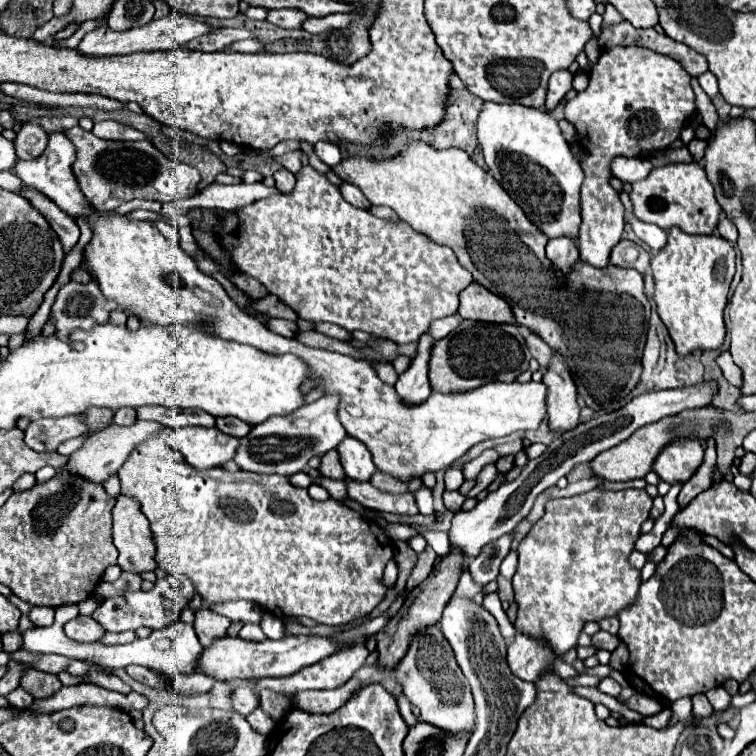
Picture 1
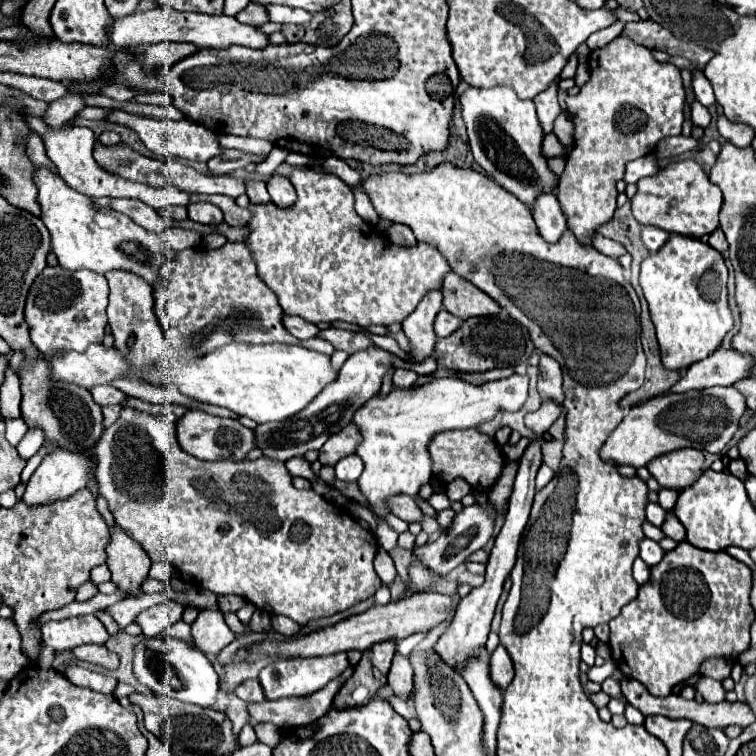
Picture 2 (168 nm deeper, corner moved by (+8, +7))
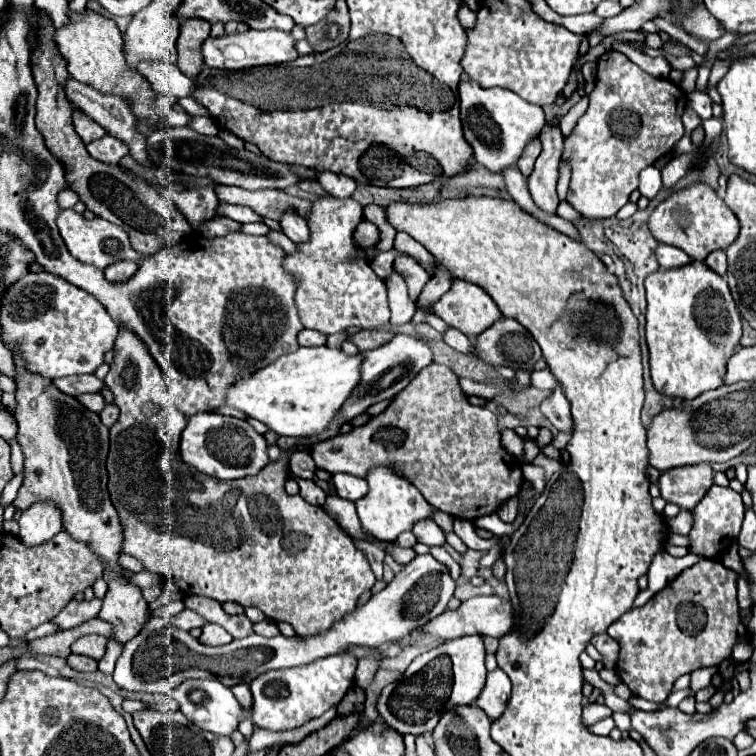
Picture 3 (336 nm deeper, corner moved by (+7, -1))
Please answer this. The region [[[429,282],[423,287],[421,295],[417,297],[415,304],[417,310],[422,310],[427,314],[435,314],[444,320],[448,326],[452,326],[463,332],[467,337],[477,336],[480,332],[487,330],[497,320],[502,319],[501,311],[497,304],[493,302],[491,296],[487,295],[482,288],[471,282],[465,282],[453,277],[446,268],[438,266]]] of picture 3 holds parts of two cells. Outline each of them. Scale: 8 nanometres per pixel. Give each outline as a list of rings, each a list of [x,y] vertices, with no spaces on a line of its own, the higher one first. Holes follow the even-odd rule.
[[[438,266],[437,272],[434,274],[434,277],[431,277],[429,282],[423,287],[421,295],[415,301],[417,310],[422,310],[427,314],[433,314],[432,305],[449,291],[453,278],[453,275],[442,266]]]
[[[455,277],[449,291],[432,305],[432,309],[448,326],[467,337],[477,336],[502,319],[501,311],[487,292],[476,284]]]

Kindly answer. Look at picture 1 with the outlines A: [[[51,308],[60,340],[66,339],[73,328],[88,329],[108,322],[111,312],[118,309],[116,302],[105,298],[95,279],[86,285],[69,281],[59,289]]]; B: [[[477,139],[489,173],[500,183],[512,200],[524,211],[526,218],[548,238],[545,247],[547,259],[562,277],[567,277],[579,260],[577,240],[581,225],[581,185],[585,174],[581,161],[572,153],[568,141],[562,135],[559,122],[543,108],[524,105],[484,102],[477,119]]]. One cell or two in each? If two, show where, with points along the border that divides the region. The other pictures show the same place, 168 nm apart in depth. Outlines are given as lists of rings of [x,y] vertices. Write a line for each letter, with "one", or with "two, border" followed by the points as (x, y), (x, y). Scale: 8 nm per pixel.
A: one
B: two, border (548, 239), (563, 236), (576, 242)

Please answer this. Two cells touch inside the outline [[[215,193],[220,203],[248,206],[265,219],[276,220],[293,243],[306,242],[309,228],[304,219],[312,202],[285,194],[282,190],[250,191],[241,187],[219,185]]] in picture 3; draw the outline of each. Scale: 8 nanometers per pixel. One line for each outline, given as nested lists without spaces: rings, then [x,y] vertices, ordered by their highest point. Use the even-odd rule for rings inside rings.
[[[219,185],[215,193],[220,203],[248,206],[265,219],[278,221],[283,212],[293,207],[302,217],[309,213],[312,202],[285,194],[282,190],[266,189],[250,191],[241,187]]]
[[[293,207],[283,212],[278,224],[293,243],[306,242],[309,238],[307,221],[297,211],[294,211]]]

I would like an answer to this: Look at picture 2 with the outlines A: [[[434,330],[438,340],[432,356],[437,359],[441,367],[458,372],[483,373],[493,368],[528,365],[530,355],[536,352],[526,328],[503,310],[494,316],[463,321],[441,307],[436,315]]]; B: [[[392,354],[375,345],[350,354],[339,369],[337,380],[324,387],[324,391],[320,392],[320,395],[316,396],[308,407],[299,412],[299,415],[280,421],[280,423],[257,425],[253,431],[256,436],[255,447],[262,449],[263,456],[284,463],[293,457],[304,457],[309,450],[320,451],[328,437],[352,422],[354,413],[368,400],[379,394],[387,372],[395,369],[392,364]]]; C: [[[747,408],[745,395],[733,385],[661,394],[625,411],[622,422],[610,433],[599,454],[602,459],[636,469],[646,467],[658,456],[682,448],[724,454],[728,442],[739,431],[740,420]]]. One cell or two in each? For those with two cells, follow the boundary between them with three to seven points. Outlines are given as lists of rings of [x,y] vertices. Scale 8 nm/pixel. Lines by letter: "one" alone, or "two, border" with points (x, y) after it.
A: two, border (462, 320), (454, 333), (441, 337), (438, 340)
B: one
C: one

